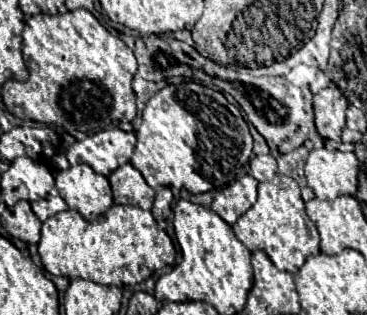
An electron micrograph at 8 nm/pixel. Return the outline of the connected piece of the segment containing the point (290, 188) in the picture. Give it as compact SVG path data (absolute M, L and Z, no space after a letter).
M281 174L259 184L257 202L237 218L231 230L237 240L251 252L263 250L279 270L291 274L295 274L311 254L317 254L321 250L317 228L305 212L305 202L299 196L299 186L289 176Z

